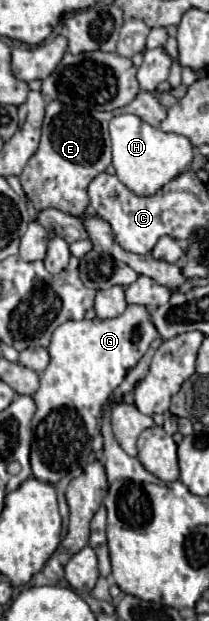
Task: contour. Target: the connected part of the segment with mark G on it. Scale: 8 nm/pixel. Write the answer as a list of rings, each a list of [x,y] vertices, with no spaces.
[[[128,305],[126,311],[114,319],[82,319],[82,321],[66,321],[52,333],[52,343],[48,347],[50,365],[40,377],[40,389],[34,395],[36,413],[32,419],[32,451],[30,465],[32,473],[40,481],[58,483],[62,477],[70,473],[80,459],[90,455],[90,443],[98,433],[98,417],[104,403],[110,399],[114,389],[124,381],[126,373],[138,363],[138,359],[148,351],[150,343],[158,337],[158,331],[150,319],[150,309],[144,305]]]

